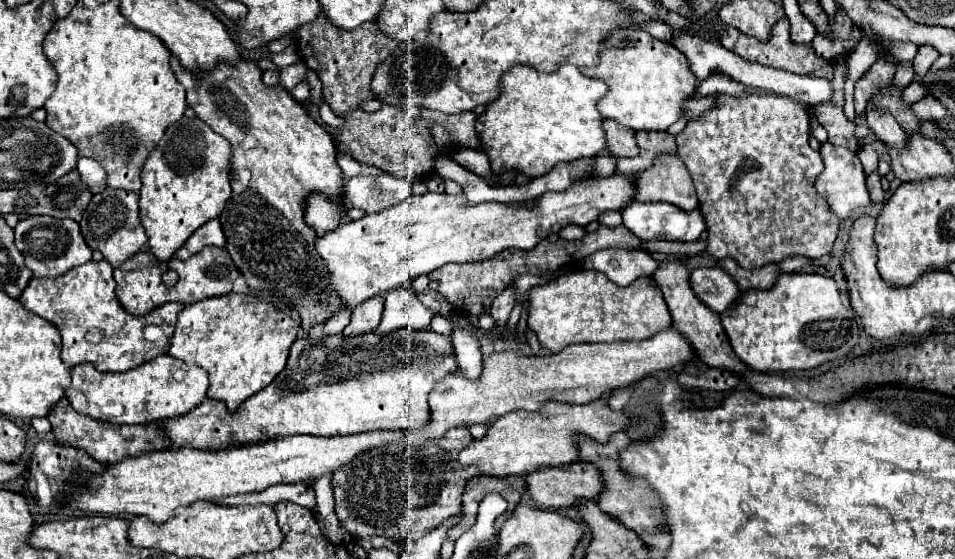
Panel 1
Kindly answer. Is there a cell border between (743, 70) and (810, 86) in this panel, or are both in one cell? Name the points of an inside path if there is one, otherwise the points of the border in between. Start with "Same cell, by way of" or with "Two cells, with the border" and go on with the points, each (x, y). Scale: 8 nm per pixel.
Same cell, by way of (777, 83)

